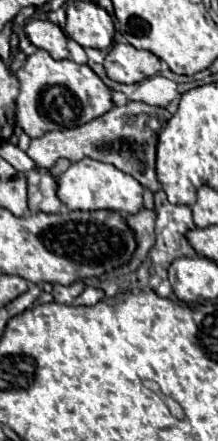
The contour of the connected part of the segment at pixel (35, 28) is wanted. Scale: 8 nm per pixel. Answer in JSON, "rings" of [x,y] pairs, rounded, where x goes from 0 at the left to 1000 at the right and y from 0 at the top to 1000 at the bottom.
{"rings":[[[147,43],[110,57],[110,75],[174,107],[229,120],[239,134],[312,134],[294,70],[211,43]]]}

